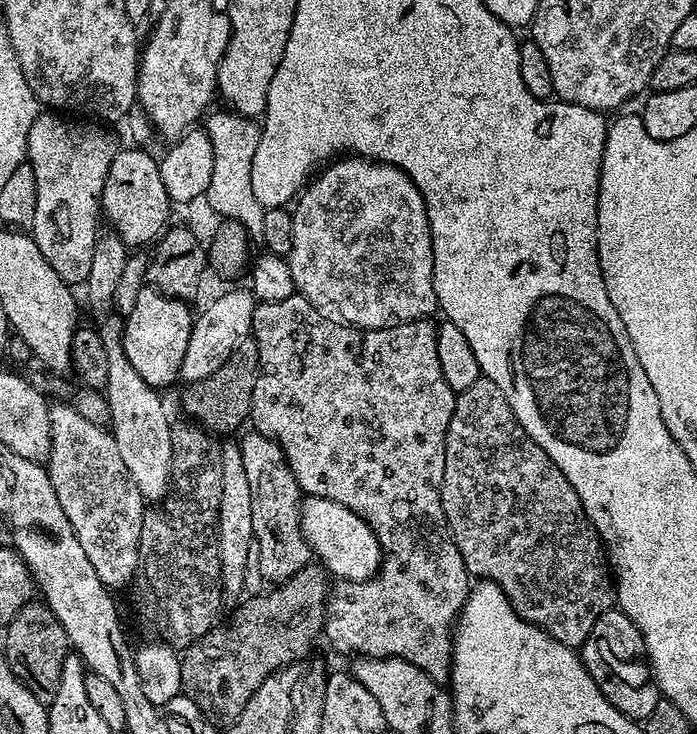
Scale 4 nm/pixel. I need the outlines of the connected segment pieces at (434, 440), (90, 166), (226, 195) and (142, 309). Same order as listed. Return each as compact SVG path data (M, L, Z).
M293 294L285 300L270 300L261 303L254 310L250 336L260 346L260 370L254 382L250 424L255 431L280 443L280 449L286 454L286 462L298 482L301 493L330 498L330 502L338 502L342 506L346 506L346 510L354 510L354 514L358 514L358 518L365 520L370 526L370 530L374 530L380 543L380 551L383 553L380 570L371 580L341 580L335 585L334 591L329 595L324 613L323 639L325 641L328 639L336 652L356 652L352 654L360 658L396 656L400 660L418 666L431 680L447 681L452 666L452 633L456 618L464 608L470 591L470 577L462 562L462 554L458 554L458 546L454 542L452 531L448 529L448 523L442 510L442 478L446 474L445 436L446 430L450 426L450 418L454 414L457 393L452 391L450 382L446 382L446 378L442 376L442 366L438 362L437 325L431 324L433 321L425 318L423 320L405 320L386 328L367 331L363 335L365 336L364 369L360 372L360 388L340 388L352 380L351 358L339 356L336 353L343 350L344 344L340 340L347 338L349 329L344 326L336 326L340 328L329 330L328 336L332 341L329 342L328 348L332 353L329 354L328 360L324 360L320 364L321 377L308 376L308 312L310 313L308 299L299 294Z
M44 110L36 117L28 135L26 160L34 170L34 182L38 182L38 206L34 210L30 235L38 250L42 250L42 258L54 266L54 274L70 286L76 286L79 280L87 281L90 274L90 258L94 258L94 242L98 235L96 223L102 220L100 195L108 177L110 162L114 162L118 151L115 138L104 128L107 127L96 122L81 122L52 110Z
M224 111L209 113L204 120L204 131L211 140L214 152L210 182L204 200L223 219L237 220L245 226L258 226L262 222L264 208L256 201L253 160L262 130L255 121L247 117Z
M154 286L141 288L134 303L134 310L124 321L124 349L130 366L142 374L142 378L153 390L165 390L180 380L182 358L186 358L186 346L190 346L190 334L194 323L194 312L183 300L162 294Z

